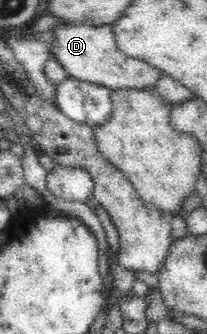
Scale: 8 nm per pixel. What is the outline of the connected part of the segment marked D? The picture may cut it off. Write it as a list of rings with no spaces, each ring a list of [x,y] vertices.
[[[61,22],[52,34],[55,34],[55,44],[48,48],[49,55],[59,61],[71,78],[98,84],[114,91],[123,88],[141,90],[153,87],[163,75],[160,70],[142,59],[131,58],[119,51],[112,25],[87,26]]]

